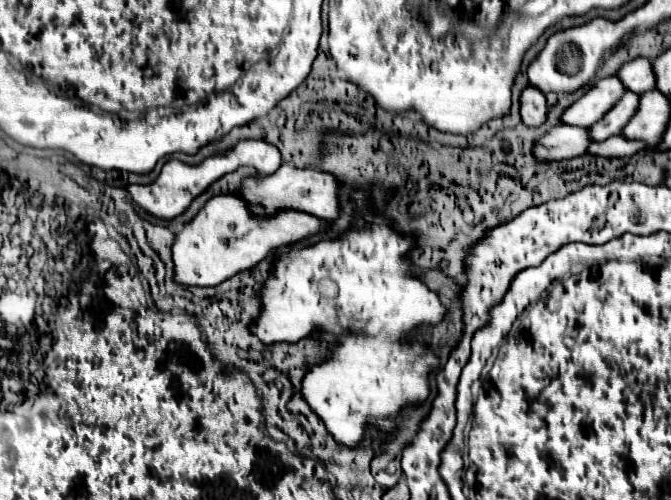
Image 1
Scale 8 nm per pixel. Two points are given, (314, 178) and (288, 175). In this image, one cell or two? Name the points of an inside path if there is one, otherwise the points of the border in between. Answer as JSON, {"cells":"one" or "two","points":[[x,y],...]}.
{"cells":"one","points":[[301,183]]}

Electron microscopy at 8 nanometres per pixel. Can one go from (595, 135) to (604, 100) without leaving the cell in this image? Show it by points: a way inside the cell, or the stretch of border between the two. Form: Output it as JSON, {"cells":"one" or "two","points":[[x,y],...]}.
{"cells":"two","points":[[589,128],[602,119],[622,99],[626,90]]}

